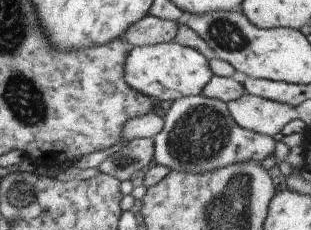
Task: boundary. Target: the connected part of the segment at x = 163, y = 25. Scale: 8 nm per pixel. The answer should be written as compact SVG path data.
M145 16L127 27L123 40L131 48L147 47L158 43L169 43L177 35L177 22L159 19L158 17Z

